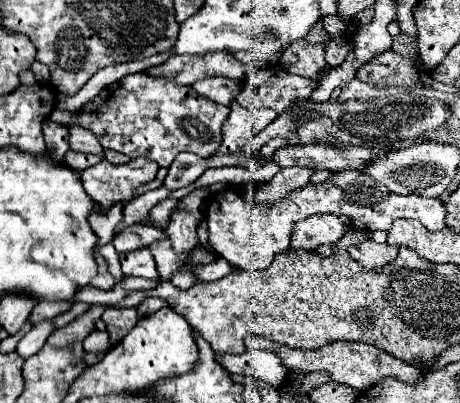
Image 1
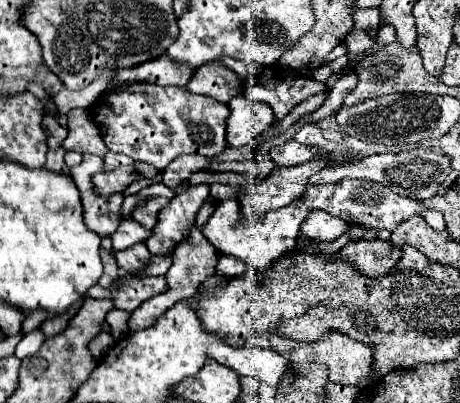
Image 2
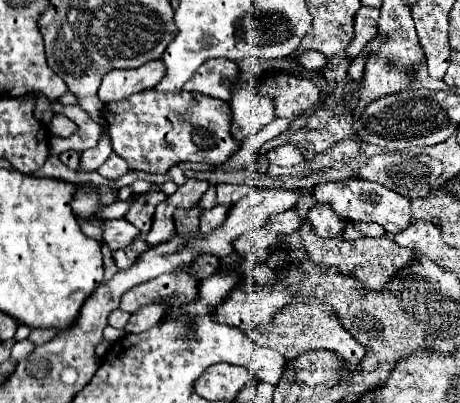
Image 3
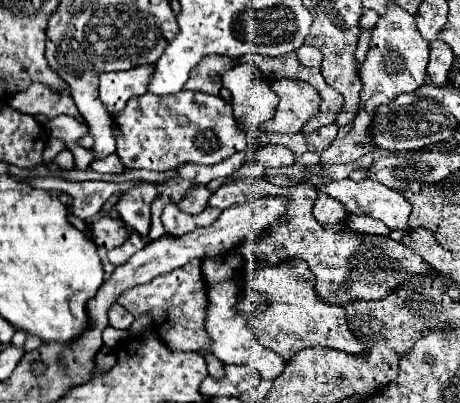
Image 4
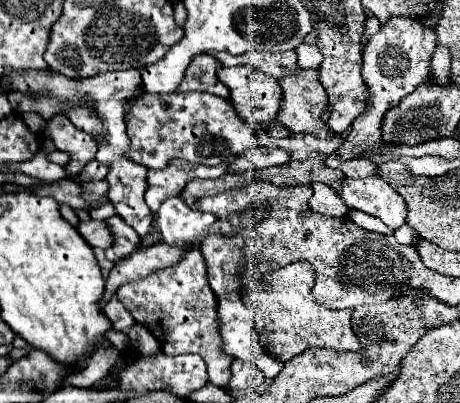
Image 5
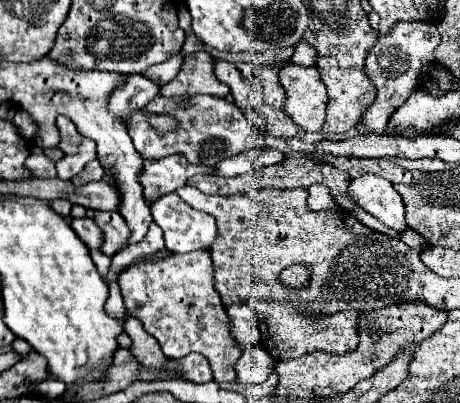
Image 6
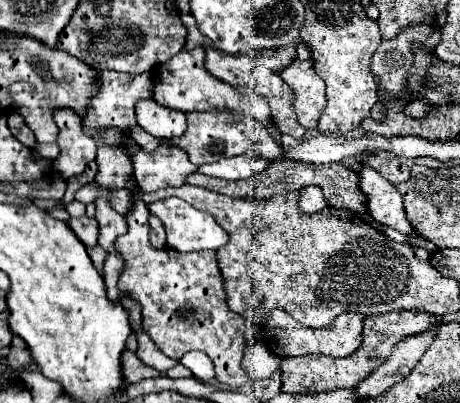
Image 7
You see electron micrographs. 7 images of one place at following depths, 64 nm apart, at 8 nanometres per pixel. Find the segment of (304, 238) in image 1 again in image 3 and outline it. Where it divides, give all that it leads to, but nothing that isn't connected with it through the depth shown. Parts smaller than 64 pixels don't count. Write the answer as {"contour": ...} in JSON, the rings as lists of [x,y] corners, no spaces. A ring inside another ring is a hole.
{"contour":[[[316,204],[310,212],[308,212],[308,224],[312,224],[312,230],[316,232],[316,236],[320,238],[336,238],[344,232],[344,220],[340,216],[336,216],[328,204]]]}

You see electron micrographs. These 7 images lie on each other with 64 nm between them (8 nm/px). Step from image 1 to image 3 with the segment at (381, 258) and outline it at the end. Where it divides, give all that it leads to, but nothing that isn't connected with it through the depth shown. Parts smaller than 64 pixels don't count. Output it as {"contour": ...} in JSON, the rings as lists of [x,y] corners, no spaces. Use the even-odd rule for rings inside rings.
{"contour":[[[300,190],[300,200],[296,204],[296,210],[302,216],[302,224],[300,224],[300,228],[292,236],[288,236],[288,244],[282,246],[284,250],[300,250],[300,248],[304,248],[310,262],[320,264],[322,268],[336,266],[340,272],[356,276],[370,290],[380,290],[394,276],[394,272],[398,272],[400,268],[404,268],[412,260],[412,250],[400,248],[394,240],[388,240],[384,236],[382,238],[358,238],[354,242],[346,242],[346,240],[340,240],[340,238],[324,240],[324,238],[316,236],[314,230],[310,228],[308,220],[306,220],[306,214],[308,214],[308,210],[314,204],[316,204],[314,196],[310,192]]]}

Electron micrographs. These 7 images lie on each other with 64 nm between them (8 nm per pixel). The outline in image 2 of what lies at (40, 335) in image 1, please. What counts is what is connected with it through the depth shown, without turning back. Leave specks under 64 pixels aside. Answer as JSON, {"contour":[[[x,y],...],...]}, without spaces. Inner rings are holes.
{"contour":[[[38,328],[38,330],[32,330],[30,334],[26,334],[20,342],[18,342],[18,346],[16,346],[16,356],[22,360],[22,358],[28,358],[28,356],[34,356],[38,350],[40,350],[40,346],[44,344],[44,332]]]}

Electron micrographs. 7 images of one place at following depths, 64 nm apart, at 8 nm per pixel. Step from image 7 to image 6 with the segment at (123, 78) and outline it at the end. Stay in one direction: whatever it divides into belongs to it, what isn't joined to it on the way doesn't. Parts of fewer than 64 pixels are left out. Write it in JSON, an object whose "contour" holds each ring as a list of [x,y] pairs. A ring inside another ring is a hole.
{"contour":[[[132,74],[128,76],[126,86],[112,92],[108,110],[118,118],[128,120],[134,112],[146,106],[156,94],[158,94],[158,86],[152,80],[144,78],[142,74]]]}

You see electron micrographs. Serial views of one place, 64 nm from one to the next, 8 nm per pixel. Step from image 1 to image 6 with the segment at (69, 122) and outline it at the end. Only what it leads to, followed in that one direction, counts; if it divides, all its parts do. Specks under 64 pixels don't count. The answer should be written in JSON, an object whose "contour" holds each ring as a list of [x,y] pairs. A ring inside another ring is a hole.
{"contour":[[[156,96],[152,104],[144,106],[144,110],[150,114],[176,116],[176,120],[180,120],[180,128],[176,132],[160,132],[152,128],[142,110],[132,114],[132,120],[128,120],[128,134],[144,160],[162,160],[170,154],[182,154],[190,164],[216,166],[224,158],[264,146],[264,136],[252,126],[246,114],[234,102],[220,100],[216,96],[192,96],[188,100],[164,100],[162,96]]]}

